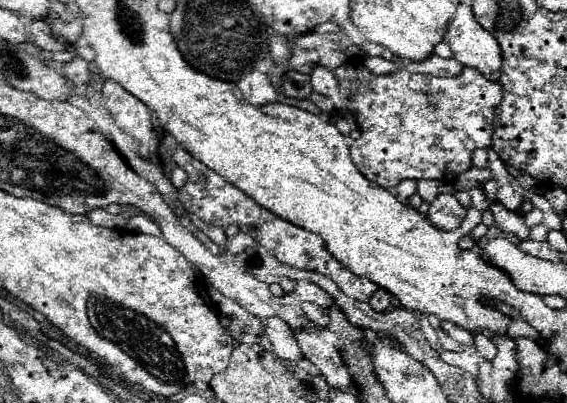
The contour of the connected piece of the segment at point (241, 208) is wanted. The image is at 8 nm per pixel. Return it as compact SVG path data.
M176 149L174 151L174 161L178 163L178 167L182 167L188 173L188 181L180 187L178 195L180 195L180 203L184 205L184 209L188 213L194 213L198 217L202 217L206 223L212 223L216 227L228 227L228 225L236 225L242 231L250 233L256 243L264 245L268 251L272 251L282 263L298 267L298 269L310 269L310 271L318 271L326 277L330 277L332 281L336 281L336 285L348 295L354 297L358 301L368 302L372 293L378 291L378 285L354 275L350 269L346 269L340 261L336 261L332 257L332 253L324 247L322 239L302 227L296 227L276 215L272 215L270 211L266 211L264 207L260 207L252 197L248 197L244 191L240 191L238 187L234 187L232 183L228 183L226 179L222 179L216 171L212 171L208 165L204 165L200 159L196 159L194 155L190 155L188 151Z

